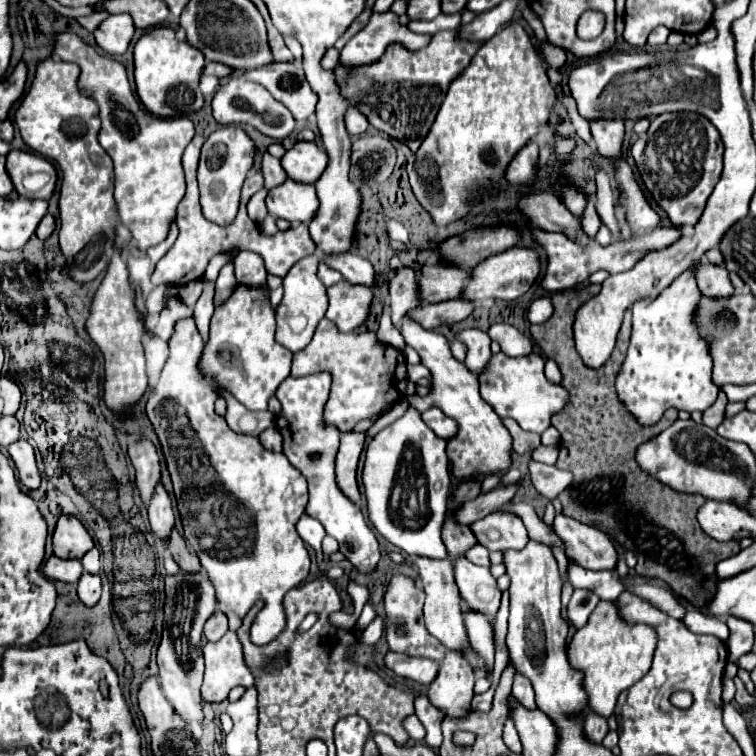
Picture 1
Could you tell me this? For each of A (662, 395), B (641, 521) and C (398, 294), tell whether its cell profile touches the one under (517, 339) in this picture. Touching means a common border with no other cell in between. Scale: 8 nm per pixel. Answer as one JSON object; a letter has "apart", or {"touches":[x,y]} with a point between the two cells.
{"A":"apart","B":{"touches":[532,342]},"C":"apart"}

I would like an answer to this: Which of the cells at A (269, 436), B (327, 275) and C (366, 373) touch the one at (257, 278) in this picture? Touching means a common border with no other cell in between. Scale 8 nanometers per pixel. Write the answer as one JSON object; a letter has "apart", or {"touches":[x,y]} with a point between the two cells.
{"A":"apart","B":"apart","C":"apart"}

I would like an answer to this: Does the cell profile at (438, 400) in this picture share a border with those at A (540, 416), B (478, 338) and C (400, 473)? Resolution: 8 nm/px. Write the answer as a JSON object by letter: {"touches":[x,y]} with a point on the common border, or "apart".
{"A":{"touches":[485,400]},"B":{"touches":[469,369]},"C":{"touches":[448,460]}}

